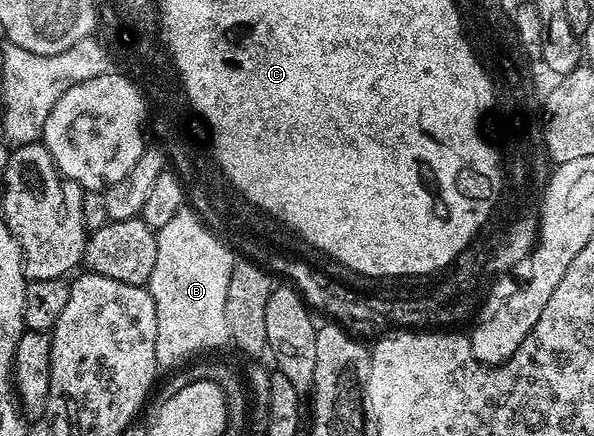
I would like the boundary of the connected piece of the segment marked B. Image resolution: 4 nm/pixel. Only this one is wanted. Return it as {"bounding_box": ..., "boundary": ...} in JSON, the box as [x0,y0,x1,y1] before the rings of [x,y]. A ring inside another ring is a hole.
{"bounding_box":[147,207,235,370],"boundary":[[[189,207],[181,208],[162,229],[156,230],[155,267],[149,276],[147,288],[155,299],[155,355],[162,370],[180,366],[180,361],[192,353],[230,344],[225,312],[235,253],[211,230],[213,229]]]}

